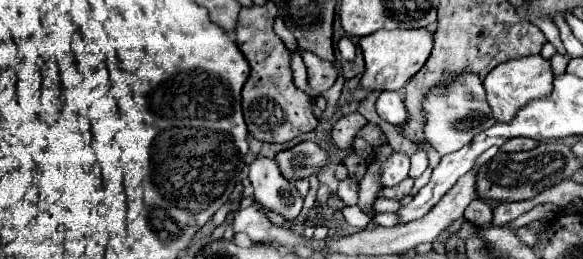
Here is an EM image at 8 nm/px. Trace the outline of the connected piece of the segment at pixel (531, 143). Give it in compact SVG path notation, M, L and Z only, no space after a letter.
M520 136L520 138L512 138L506 144L502 144L502 150L504 152L522 152L522 150L532 150L536 146L538 146L536 140L528 140L528 138Z

